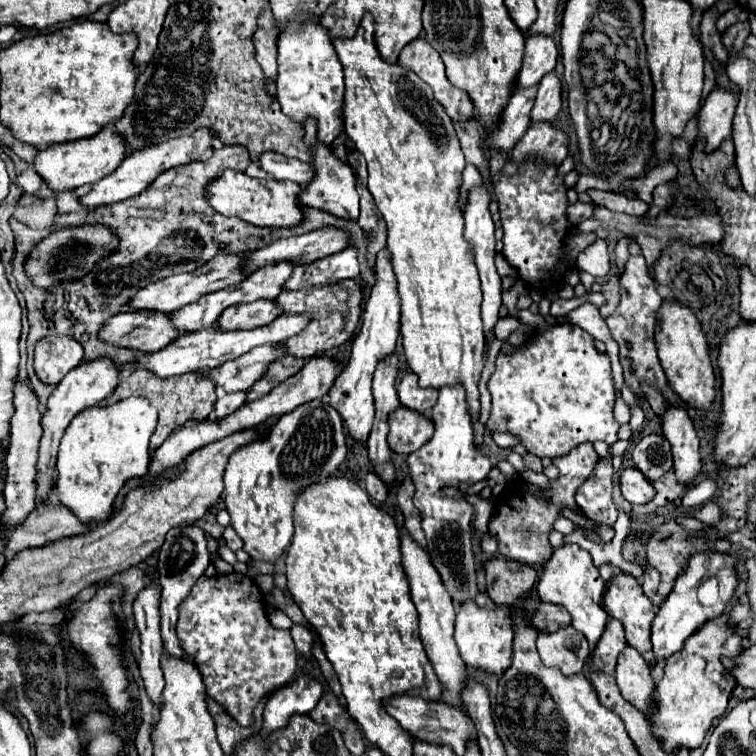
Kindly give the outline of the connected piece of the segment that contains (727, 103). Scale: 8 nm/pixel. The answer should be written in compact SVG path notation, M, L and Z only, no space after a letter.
M715 89L705 99L701 111L699 111L699 127L697 127L697 139L705 141L705 151L715 151L725 139L731 139L733 131L733 115L737 107L737 95Z

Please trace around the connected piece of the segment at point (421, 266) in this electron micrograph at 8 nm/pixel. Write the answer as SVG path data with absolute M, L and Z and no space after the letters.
M366 12L357 35L353 39L333 41L345 73L345 133L365 157L369 169L369 191L387 223L387 247L393 257L393 269L401 295L401 337L405 357L411 371L419 377L421 387L441 389L445 385L461 383L469 399L469 413L473 415L475 443L483 445L485 425L479 421L479 377L483 369L485 333L481 321L481 287L477 267L473 267L473 253L463 237L463 213L459 205L461 173L465 157L453 121L433 97L433 91L413 71L391 65L381 59L374 39L374 19Z

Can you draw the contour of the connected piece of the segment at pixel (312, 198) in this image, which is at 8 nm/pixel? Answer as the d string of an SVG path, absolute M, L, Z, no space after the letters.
M307 119L307 123L303 123L303 127L305 127L305 139L303 141L307 143L307 147L315 155L313 167L315 167L315 173L317 173L315 177L317 179L313 179L313 183L305 185L305 191L301 193L301 205L309 205L309 207L315 207L315 209L321 209L321 211L331 213L331 215L335 215L339 219L357 221L359 219L359 195L357 195L357 189L355 189L355 177L353 177L351 167L345 165L341 159L337 159L327 145L317 143L313 119Z

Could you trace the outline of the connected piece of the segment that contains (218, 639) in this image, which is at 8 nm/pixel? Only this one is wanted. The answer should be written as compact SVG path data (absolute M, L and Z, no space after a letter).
M227 575L223 577L225 585L219 583L219 579L207 579L201 577L193 589L191 595L181 603L181 615L177 623L177 637L183 645L183 651L187 655L195 657L195 665L203 675L203 683L207 687L207 695L219 701L225 711L241 725L249 727L253 725L253 709L257 703L271 691L287 685L297 667L297 649L291 639L289 631L275 629L265 613L263 593L247 575Z

